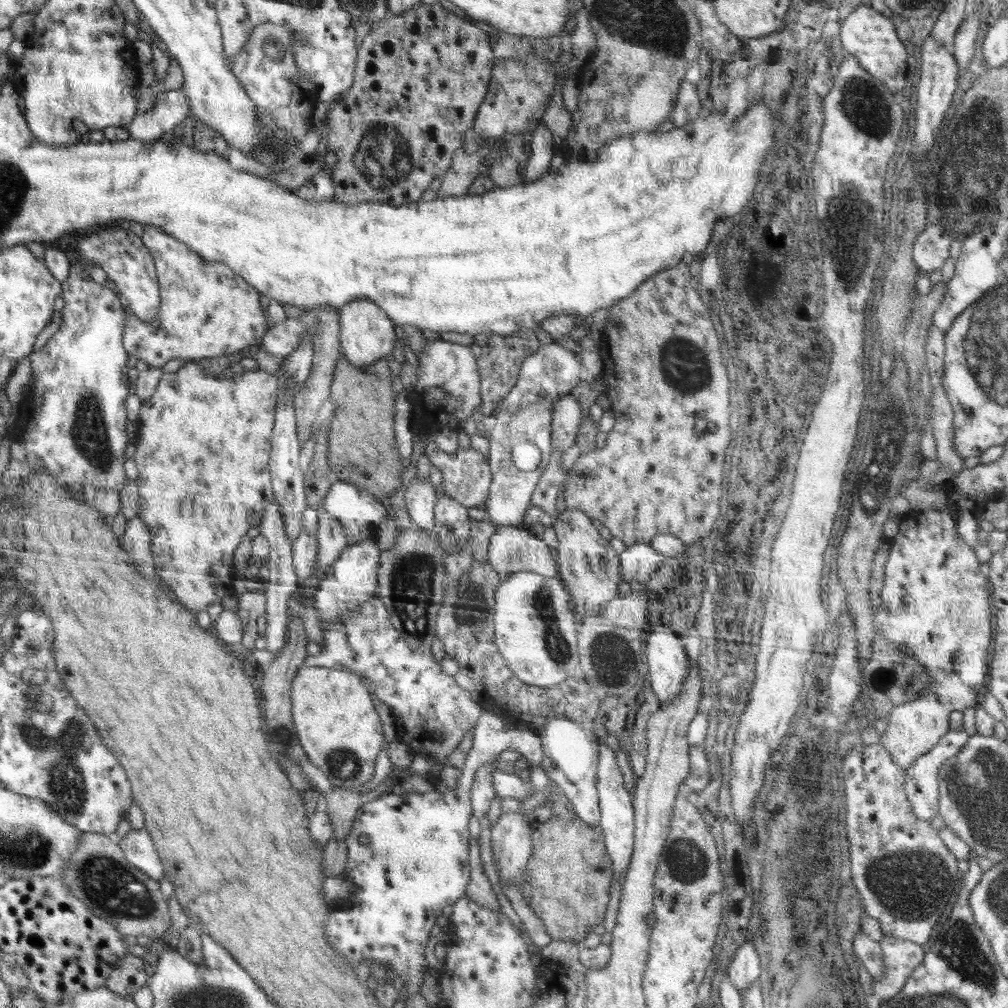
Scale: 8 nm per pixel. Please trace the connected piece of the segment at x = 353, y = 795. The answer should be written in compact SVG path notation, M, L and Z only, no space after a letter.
M383 783L364 794L332 786L324 797L327 802L326 813L333 826L333 836L336 839L345 839L354 826L358 809L364 803L380 798L385 791L386 786Z

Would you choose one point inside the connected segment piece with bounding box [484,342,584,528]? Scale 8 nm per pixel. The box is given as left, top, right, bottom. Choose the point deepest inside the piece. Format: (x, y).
(525, 413)

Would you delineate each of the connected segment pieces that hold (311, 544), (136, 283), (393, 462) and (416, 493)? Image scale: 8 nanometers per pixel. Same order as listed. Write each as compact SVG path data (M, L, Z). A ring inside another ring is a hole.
M304 529L292 543L292 562L297 581L301 583L312 577L317 559L318 545L315 534L310 535Z
M115 224L104 227L98 234L85 237L76 243L80 264L98 265L107 278L116 284L122 306L134 316L138 325L146 327L157 318L161 306L160 279L157 277L156 262L149 254L144 240L135 236L127 225Z
M342 354L334 369L329 394L334 402L334 415L328 433L328 464L340 481L367 490L380 502L382 497L390 498L394 494L406 471L404 464L400 463L402 457L398 448L395 448L394 400L399 386L391 374L392 370L385 359L360 370Z
M415 477L406 489L404 498L414 527L435 526L433 510L437 501L436 489L432 487L429 478L418 480Z

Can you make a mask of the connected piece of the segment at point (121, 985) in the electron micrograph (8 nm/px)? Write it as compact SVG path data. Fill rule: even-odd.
M132 950L122 960L120 968L116 968L110 974L106 987L114 994L120 994L122 998L132 997L134 992L138 992L146 984L146 980L148 980L148 976L144 972L144 962Z

